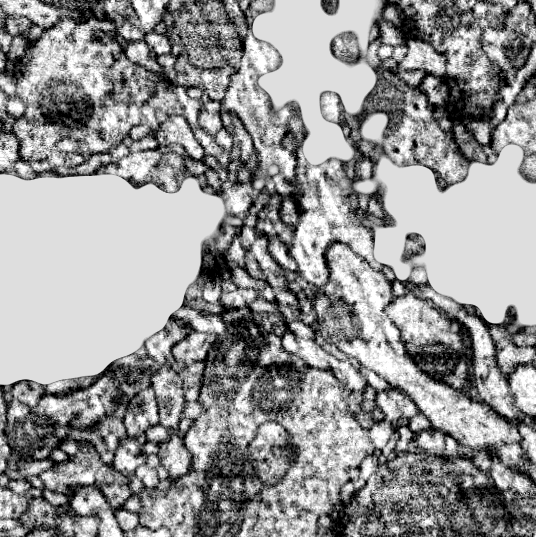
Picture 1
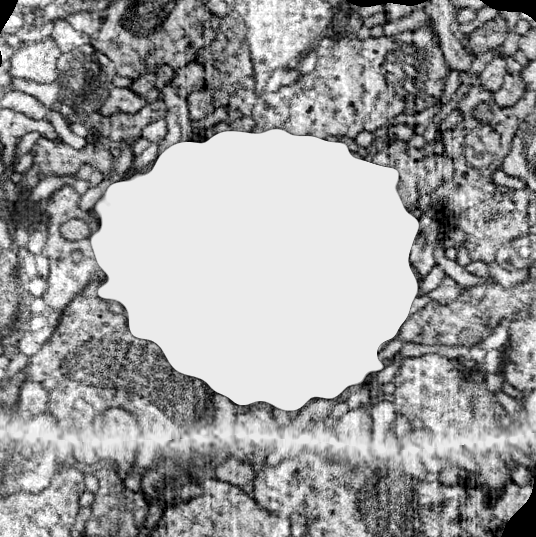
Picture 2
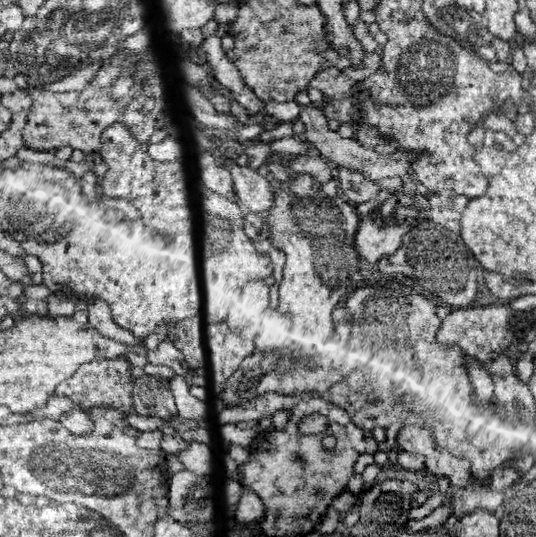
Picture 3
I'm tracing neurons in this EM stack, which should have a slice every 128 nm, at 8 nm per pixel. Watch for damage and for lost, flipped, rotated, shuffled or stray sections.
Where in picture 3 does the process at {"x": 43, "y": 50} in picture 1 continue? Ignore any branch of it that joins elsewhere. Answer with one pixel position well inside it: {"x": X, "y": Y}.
{"x": 123, "y": 93}

